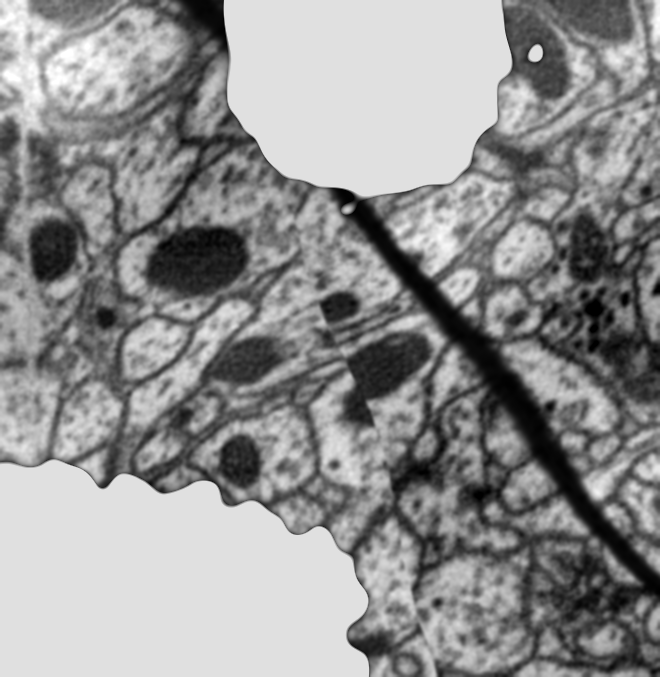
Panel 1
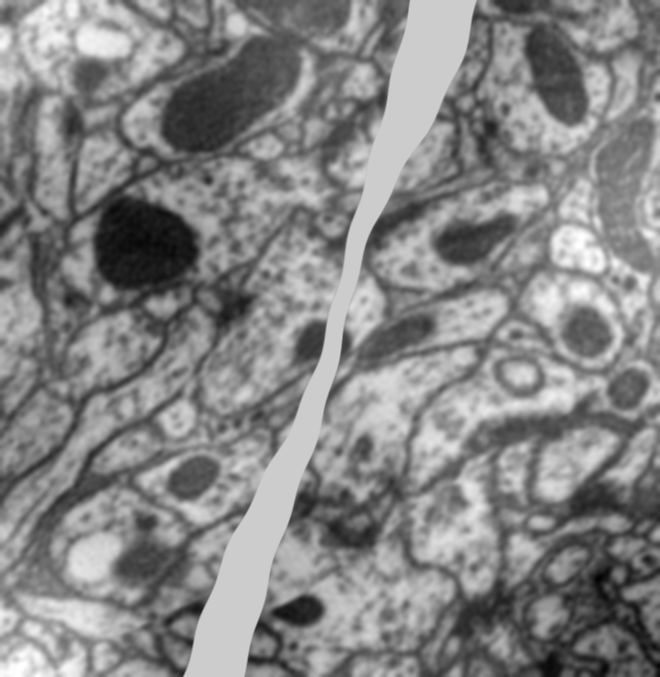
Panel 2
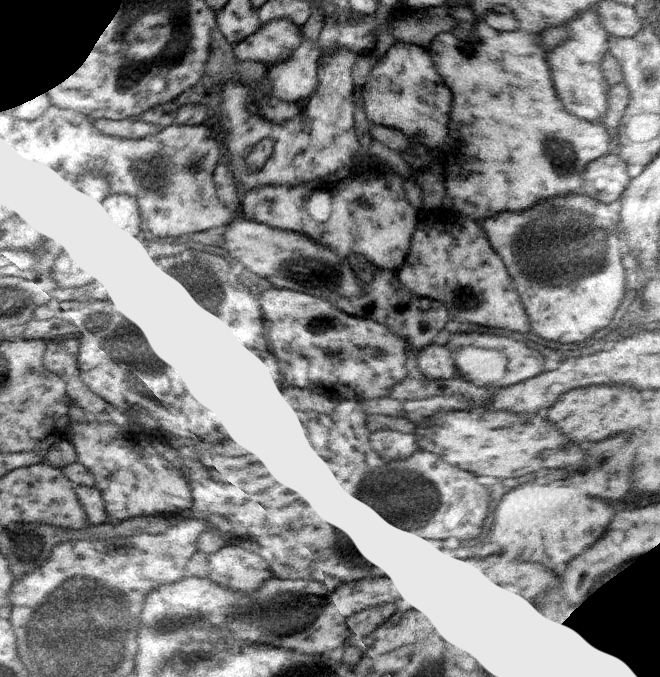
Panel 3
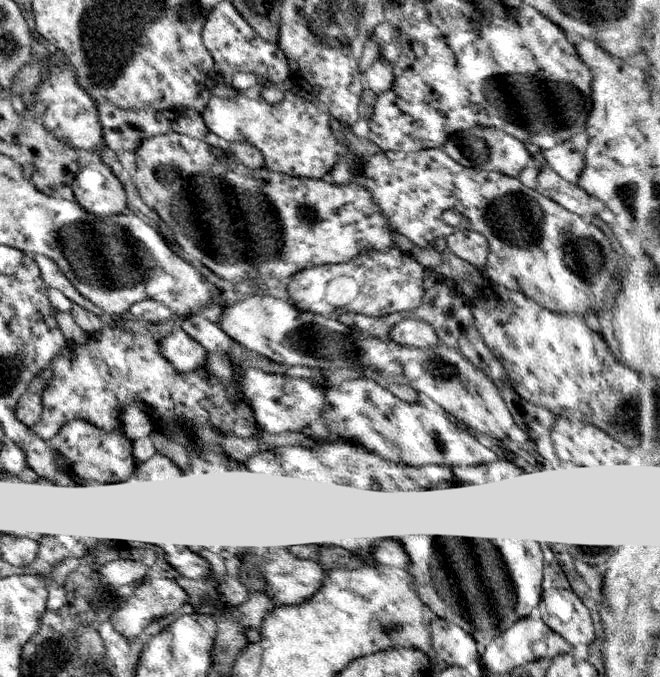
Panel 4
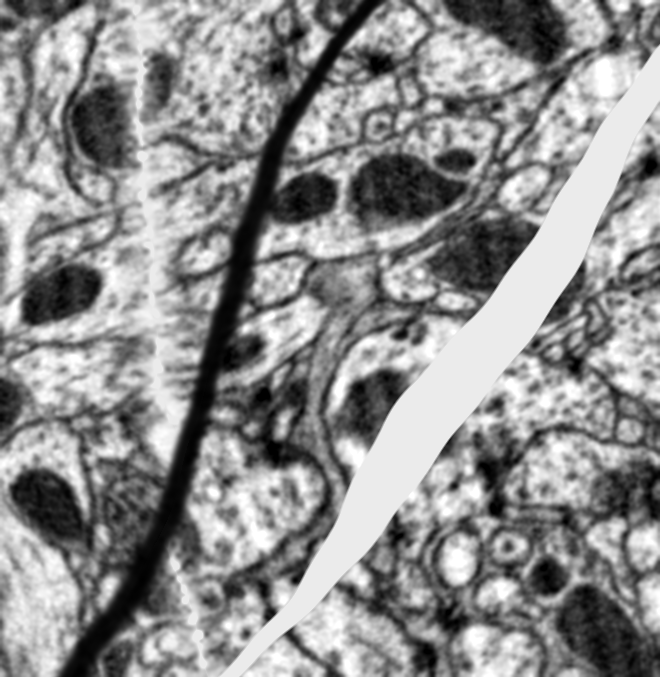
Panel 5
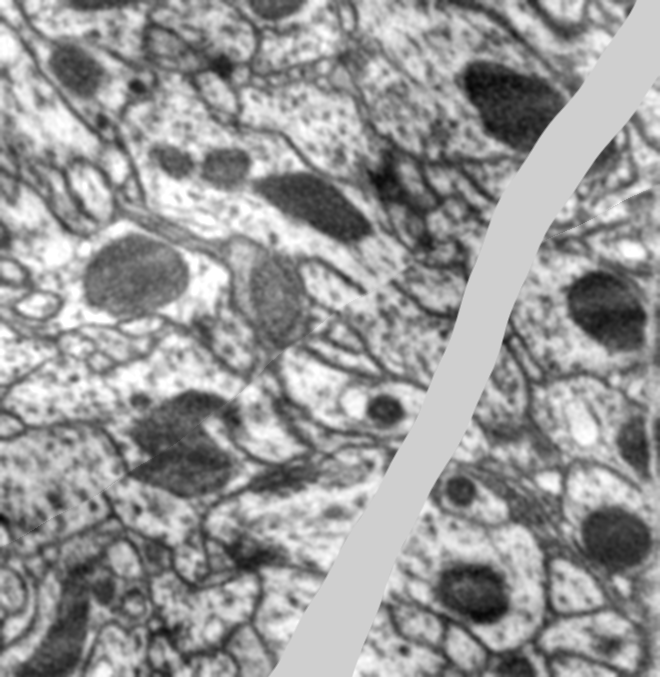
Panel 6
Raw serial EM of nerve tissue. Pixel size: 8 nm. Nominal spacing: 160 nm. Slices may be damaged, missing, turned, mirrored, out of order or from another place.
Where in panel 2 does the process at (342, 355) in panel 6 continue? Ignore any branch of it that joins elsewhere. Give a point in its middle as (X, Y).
(180, 420)

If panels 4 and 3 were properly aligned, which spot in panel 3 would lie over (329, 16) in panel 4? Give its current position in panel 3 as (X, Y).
(88, 608)

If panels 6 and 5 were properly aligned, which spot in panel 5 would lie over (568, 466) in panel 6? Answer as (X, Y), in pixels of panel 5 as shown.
(68, 435)

